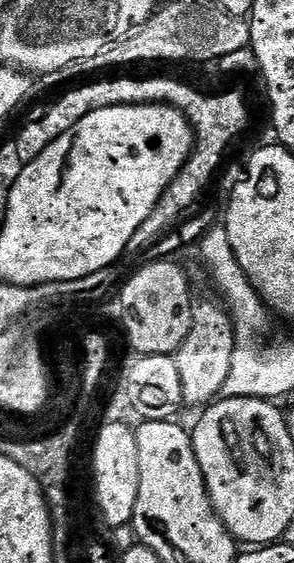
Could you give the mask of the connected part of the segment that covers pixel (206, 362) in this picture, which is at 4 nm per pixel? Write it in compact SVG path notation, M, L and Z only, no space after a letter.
M200 299L193 303L190 334L186 334L182 346L174 354L182 381L184 403L188 406L207 406L213 403L220 396L222 386L226 386L226 378L230 374L230 362L234 359L236 349L236 327L227 311L217 304Z

